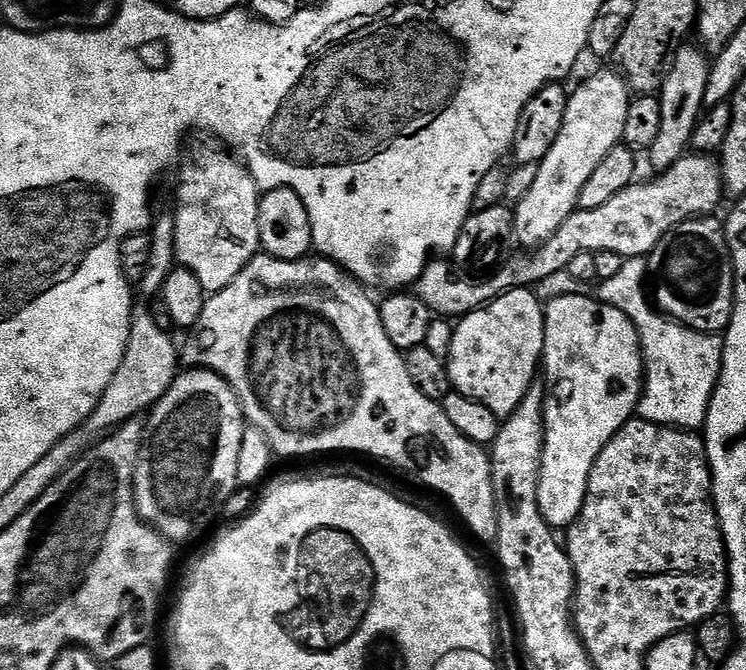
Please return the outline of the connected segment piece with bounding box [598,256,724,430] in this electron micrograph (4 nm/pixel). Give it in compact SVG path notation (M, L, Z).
M633 256L625 259L622 270L618 270L614 278L606 278L598 284L599 299L622 310L638 330L640 353L644 356L644 391L640 394L639 419L664 424L667 428L703 429L710 398L720 382L724 341L719 335L687 328L657 310L649 293L648 296L644 293L648 275L647 259Z

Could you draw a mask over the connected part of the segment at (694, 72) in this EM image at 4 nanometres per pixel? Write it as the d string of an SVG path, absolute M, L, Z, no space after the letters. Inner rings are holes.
M692 42L685 43L684 47L678 50L674 58L674 66L670 66L670 74L666 74L666 82L658 93L662 106L662 127L658 129L658 139L654 141L654 146L646 153L646 159L656 167L657 173L674 166L674 162L681 160L689 151L696 123L700 121L705 111L704 99L710 60L695 43L693 44Z

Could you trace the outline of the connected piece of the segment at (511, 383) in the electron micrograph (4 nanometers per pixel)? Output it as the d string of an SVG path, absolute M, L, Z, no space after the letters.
M512 288L484 307L475 308L468 315L459 317L452 333L452 345L446 363L453 389L466 398L474 398L474 402L482 402L482 406L490 406L490 410L494 410L494 414L501 418L518 410L518 402L526 398L526 390L530 390L532 381L537 379L542 364L546 308L534 293L532 288Z

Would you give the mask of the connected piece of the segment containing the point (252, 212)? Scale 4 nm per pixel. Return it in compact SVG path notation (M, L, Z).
M193 135L187 141L179 165L174 242L179 267L190 269L194 278L202 282L205 293L211 294L230 286L261 251L258 206L262 193L252 177L251 168L235 155L227 156L225 145L219 139L203 140L200 136L203 135Z

